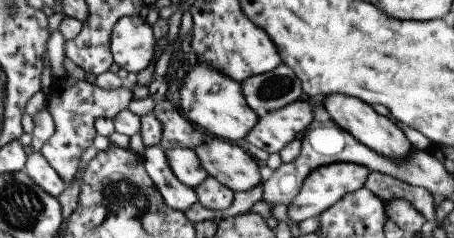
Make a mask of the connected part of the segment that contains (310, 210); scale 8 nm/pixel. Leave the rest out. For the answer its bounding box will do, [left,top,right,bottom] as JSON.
[286,162,369,222]

